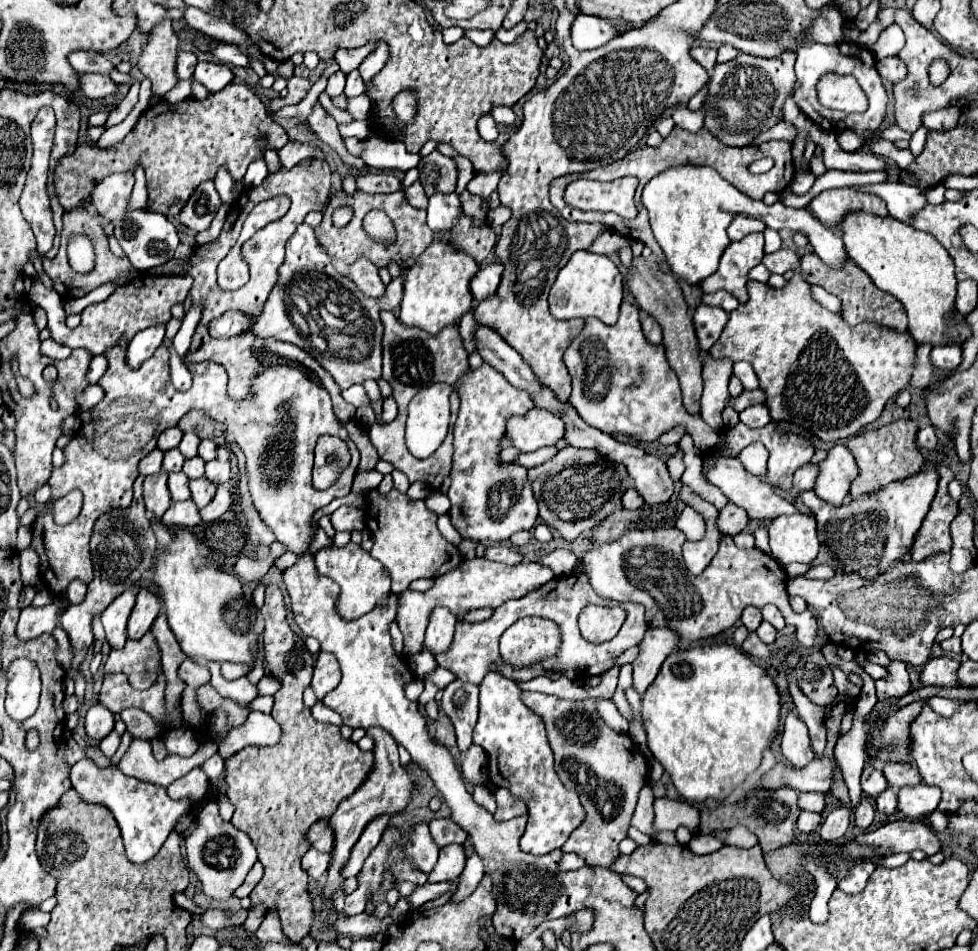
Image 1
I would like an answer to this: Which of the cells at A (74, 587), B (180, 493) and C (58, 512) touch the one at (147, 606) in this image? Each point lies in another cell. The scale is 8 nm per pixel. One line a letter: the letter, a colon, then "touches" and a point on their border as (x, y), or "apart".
A: apart
B: apart
C: apart

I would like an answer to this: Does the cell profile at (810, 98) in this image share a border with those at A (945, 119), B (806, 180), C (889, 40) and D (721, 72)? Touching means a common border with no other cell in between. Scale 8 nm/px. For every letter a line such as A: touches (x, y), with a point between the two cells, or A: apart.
A: apart
B: apart
C: touches (872, 55)
D: touches (793, 65)

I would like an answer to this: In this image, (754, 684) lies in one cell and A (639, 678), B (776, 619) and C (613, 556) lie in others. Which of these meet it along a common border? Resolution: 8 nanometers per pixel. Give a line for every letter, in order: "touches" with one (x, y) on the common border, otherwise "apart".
A: touches (659, 670)
B: apart
C: touches (688, 645)

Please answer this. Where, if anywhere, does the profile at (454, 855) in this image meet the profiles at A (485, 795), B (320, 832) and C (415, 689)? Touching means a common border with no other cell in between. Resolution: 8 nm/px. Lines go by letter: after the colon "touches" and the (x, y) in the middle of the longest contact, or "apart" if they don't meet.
A: apart
B: apart
C: apart

